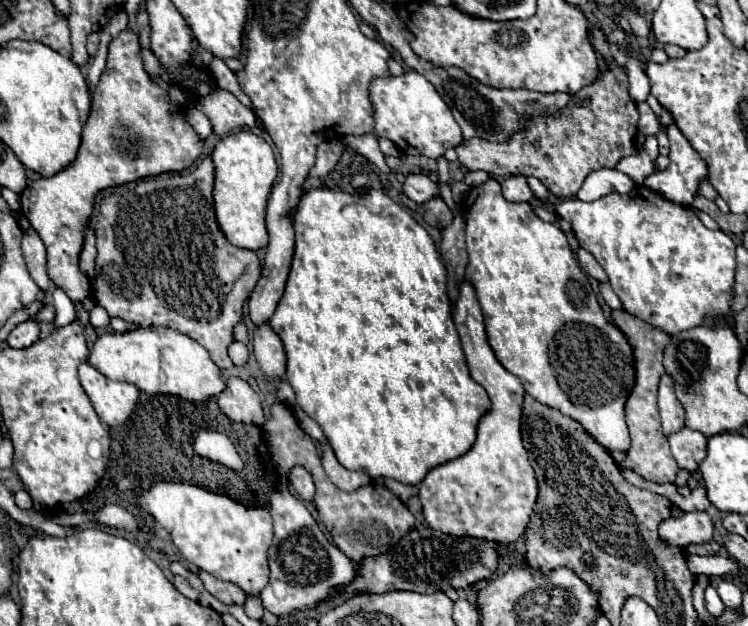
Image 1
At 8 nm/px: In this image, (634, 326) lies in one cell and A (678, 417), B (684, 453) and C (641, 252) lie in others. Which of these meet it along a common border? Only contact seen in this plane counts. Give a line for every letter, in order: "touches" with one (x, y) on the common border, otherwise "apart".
A: touches (658, 407)
B: touches (671, 452)
C: touches (646, 322)

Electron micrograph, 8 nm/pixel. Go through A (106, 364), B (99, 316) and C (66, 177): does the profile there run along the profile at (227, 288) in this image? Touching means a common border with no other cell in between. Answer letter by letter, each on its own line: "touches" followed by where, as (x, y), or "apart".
A: touches (191, 338)
B: touches (104, 309)
C: touches (165, 173)

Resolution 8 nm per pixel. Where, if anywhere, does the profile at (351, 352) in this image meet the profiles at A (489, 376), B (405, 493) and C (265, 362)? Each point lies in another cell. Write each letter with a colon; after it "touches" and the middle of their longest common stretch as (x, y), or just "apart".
A: touches (475, 382)
B: touches (400, 481)
C: touches (283, 346)

